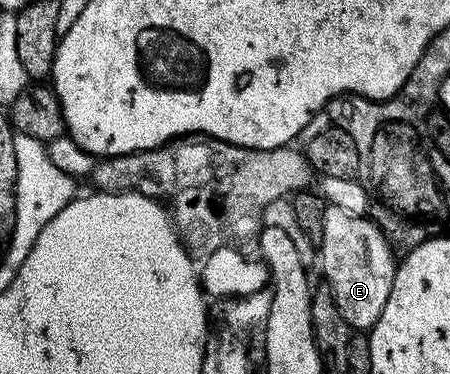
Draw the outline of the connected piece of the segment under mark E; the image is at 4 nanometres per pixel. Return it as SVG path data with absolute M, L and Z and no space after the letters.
M327 205L322 240L317 247L318 258L322 261L322 274L326 277L325 285L334 298L340 316L354 332L368 332L374 327L376 320L380 320L380 312L384 312L384 304L388 304L388 292L392 292L392 280L396 269L396 257L394 258L393 252L390 251L391 239L377 221L369 222L368 219L369 217L361 214L349 214L340 208Z

